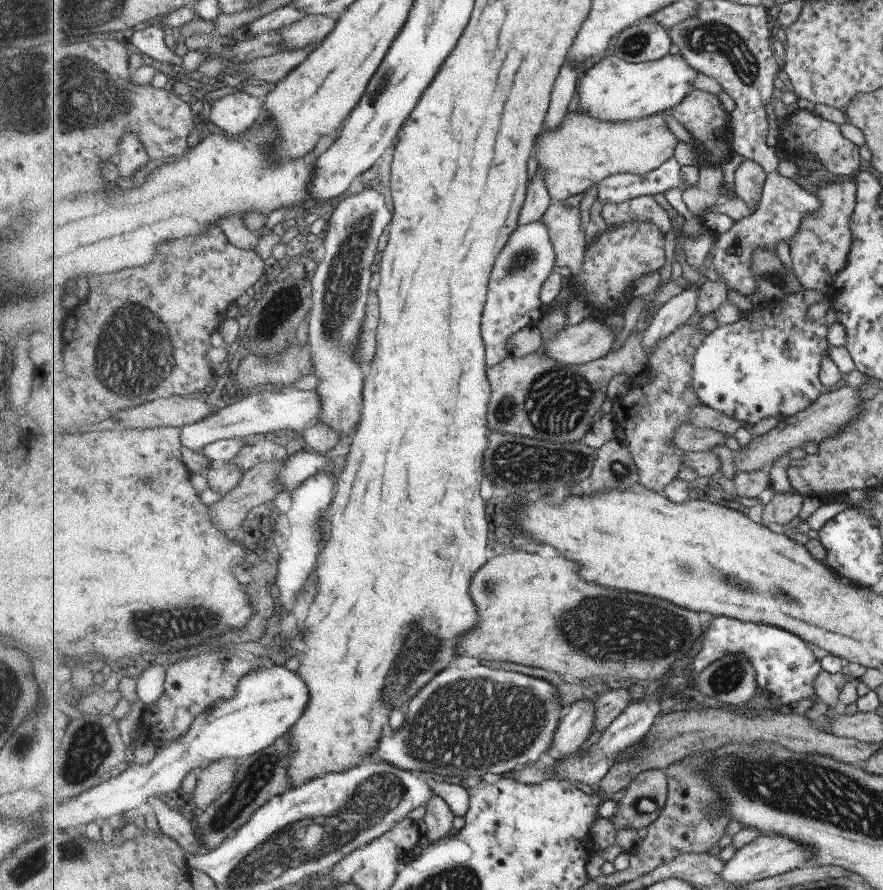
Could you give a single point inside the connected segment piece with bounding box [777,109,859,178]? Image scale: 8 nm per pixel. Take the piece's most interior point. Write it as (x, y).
(803, 129)

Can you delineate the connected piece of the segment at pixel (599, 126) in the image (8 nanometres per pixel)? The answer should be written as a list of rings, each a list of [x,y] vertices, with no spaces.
[[[579,106],[576,109],[577,114],[568,113],[568,117],[559,129],[552,133],[545,132],[545,136],[539,138],[538,142],[538,152],[535,156],[537,156],[539,167],[544,167],[546,170],[546,185],[553,202],[564,201],[575,194],[581,194],[607,177],[619,173],[635,173],[643,176],[653,172],[673,158],[675,148],[680,142],[679,138],[673,134],[673,130],[669,128],[667,118],[663,114],[632,121],[608,123],[589,116]]]

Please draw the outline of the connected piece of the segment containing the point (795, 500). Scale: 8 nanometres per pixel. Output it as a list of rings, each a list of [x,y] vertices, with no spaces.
[[[784,492],[773,493],[772,499],[764,506],[765,516],[763,524],[781,524],[787,526],[791,520],[799,516],[803,508],[801,493]]]

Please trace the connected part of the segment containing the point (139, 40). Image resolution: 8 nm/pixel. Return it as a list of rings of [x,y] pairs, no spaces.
[[[154,24],[146,28],[139,28],[130,37],[130,42],[141,51],[142,56],[148,61],[155,60],[161,64],[178,62],[172,48],[165,44],[165,34],[163,26]]]

